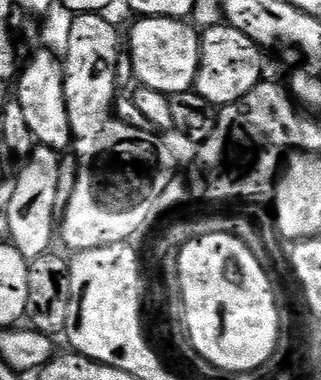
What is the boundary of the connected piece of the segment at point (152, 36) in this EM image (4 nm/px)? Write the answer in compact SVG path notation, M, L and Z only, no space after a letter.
M146 16L135 22L126 56L132 59L132 72L140 79L139 83L150 90L163 92L167 97L193 91L200 72L201 33L195 32L184 20Z

